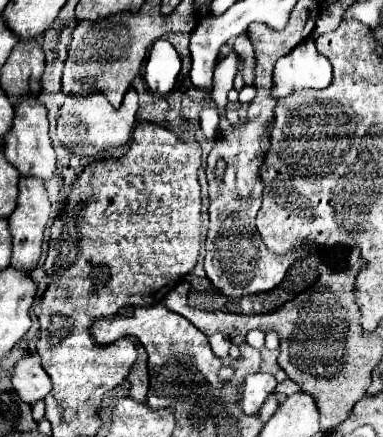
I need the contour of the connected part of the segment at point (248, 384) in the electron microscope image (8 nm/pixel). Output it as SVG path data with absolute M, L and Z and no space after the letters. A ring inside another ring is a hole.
M264 373L246 375L244 381L242 381L242 387L240 387L238 407L246 415L258 413L258 409L262 407L262 403L266 401L266 397L274 391L274 387L276 387L274 375L264 375Z

